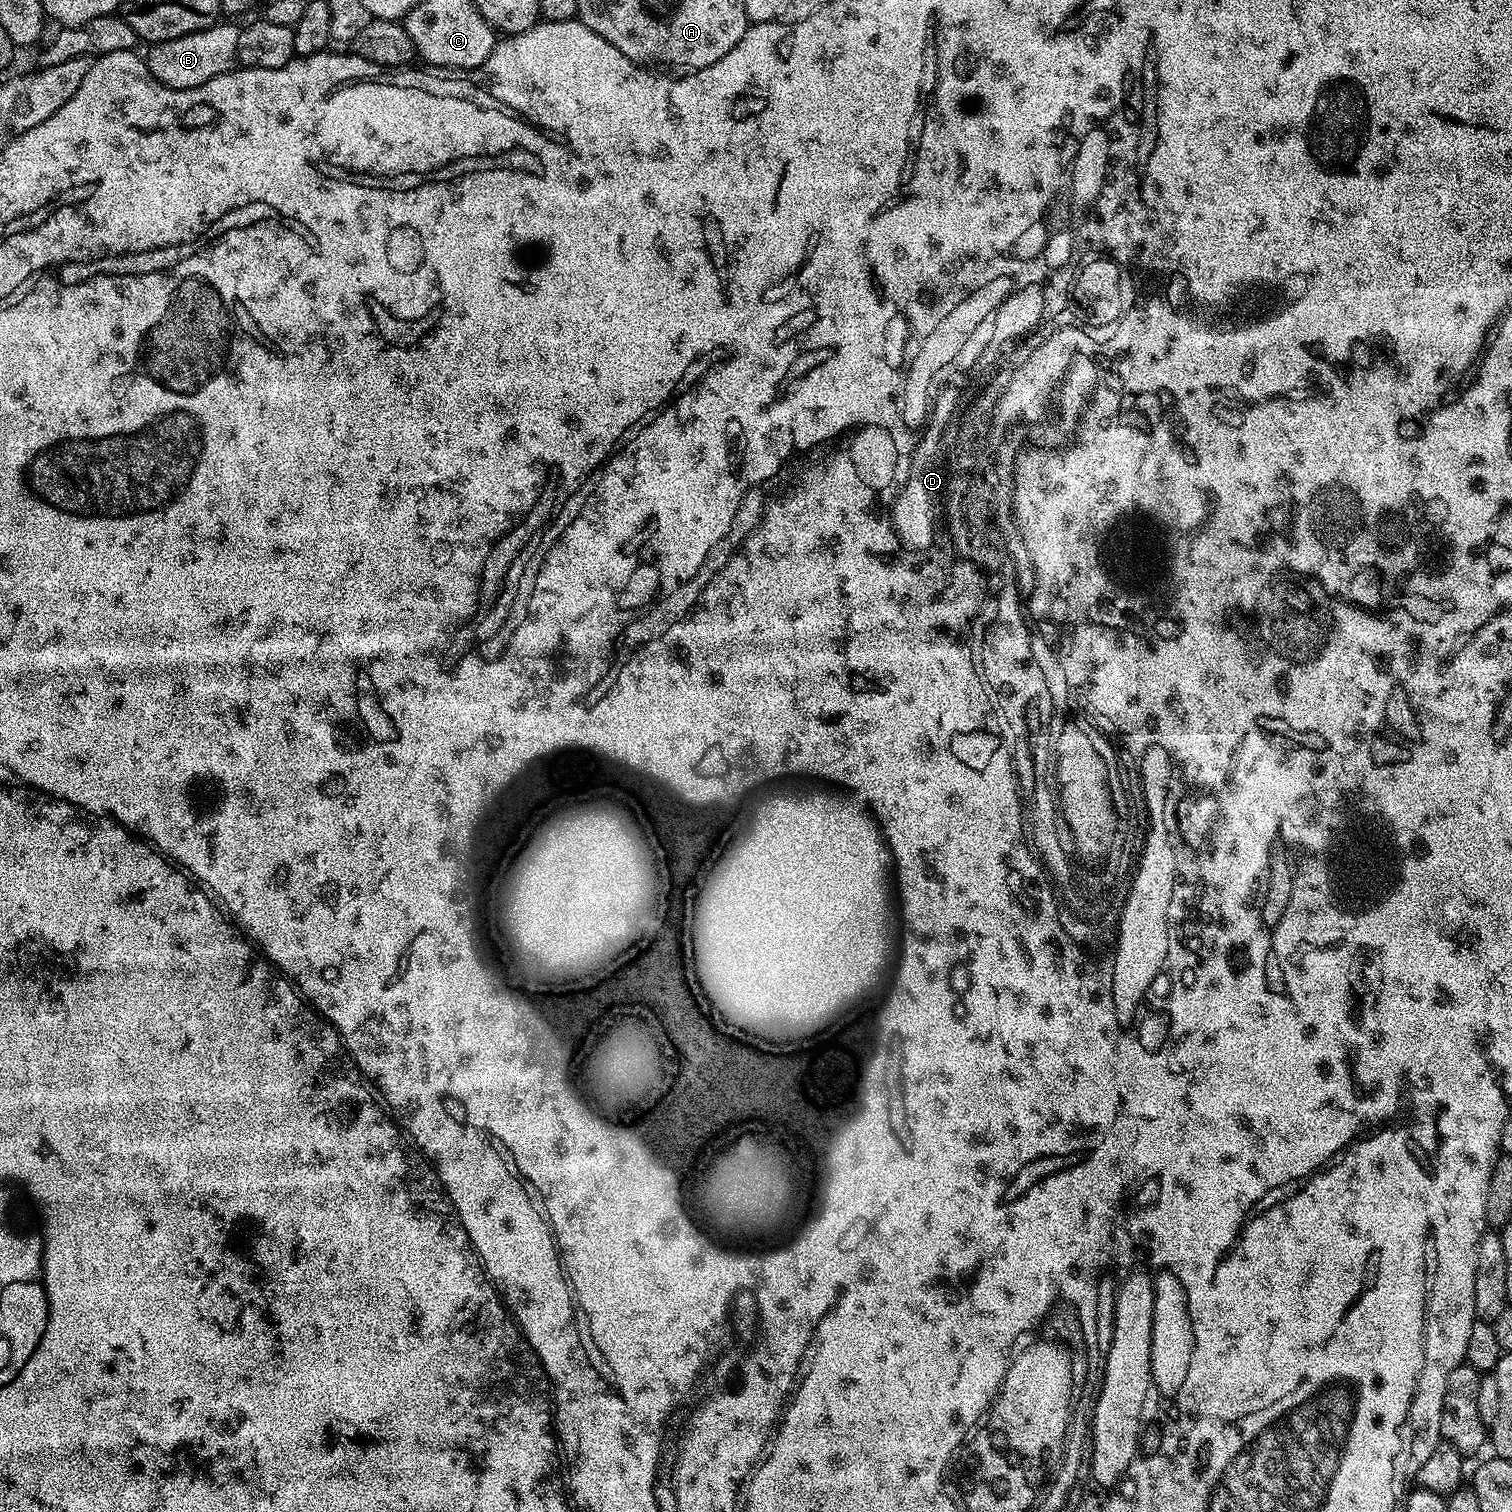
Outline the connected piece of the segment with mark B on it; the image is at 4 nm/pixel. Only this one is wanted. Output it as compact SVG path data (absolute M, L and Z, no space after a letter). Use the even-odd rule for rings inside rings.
M217 22L210 25L205 32L191 32L182 38L170 38L166 42L151 45L147 49L148 56L146 55L150 74L168 88L186 90L194 86L202 86L210 82L210 78L232 71L237 67L236 51L240 33L240 28L232 24L235 23Z

